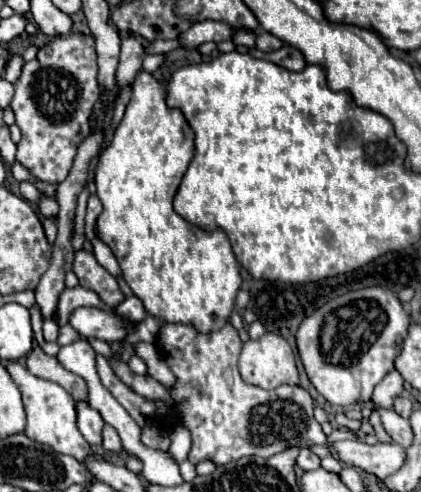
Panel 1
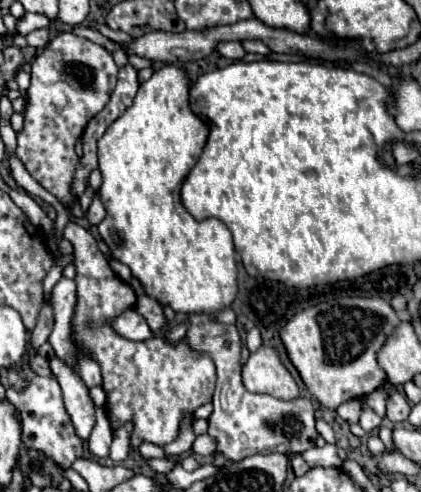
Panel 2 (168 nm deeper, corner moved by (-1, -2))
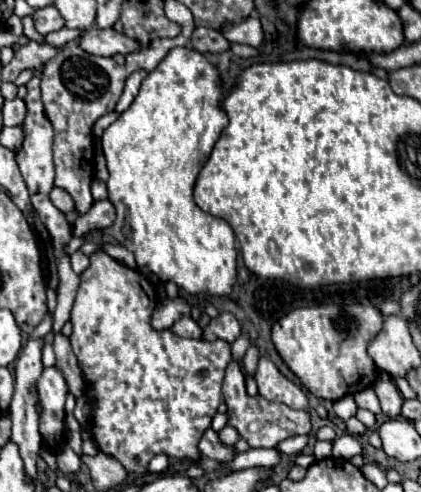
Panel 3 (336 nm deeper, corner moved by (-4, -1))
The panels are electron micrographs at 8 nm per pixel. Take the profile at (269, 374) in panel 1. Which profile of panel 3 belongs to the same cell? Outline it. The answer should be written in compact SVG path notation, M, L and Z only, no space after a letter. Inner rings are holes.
M262 357L258 361L256 383L258 383L258 393L264 399L284 403L292 409L308 409L306 393L298 385L288 381L268 357Z

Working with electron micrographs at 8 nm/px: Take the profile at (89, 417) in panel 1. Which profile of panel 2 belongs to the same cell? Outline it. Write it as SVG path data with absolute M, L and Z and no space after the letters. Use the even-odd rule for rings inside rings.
M59 358L51 360L51 368L53 368L53 374L57 376L57 382L61 384L65 408L67 408L71 420L73 420L73 426L75 426L79 438L87 440L93 426L95 426L95 404L89 396L89 388Z

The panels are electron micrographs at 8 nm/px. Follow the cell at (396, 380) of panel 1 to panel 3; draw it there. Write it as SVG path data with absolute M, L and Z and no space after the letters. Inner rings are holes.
M372 389L358 391L358 393L354 395L354 401L356 401L356 405L358 405L358 407L368 409L368 411L372 411L374 415L378 415L378 413L380 413L380 401L378 401L378 397L376 397L376 393L374 393Z

